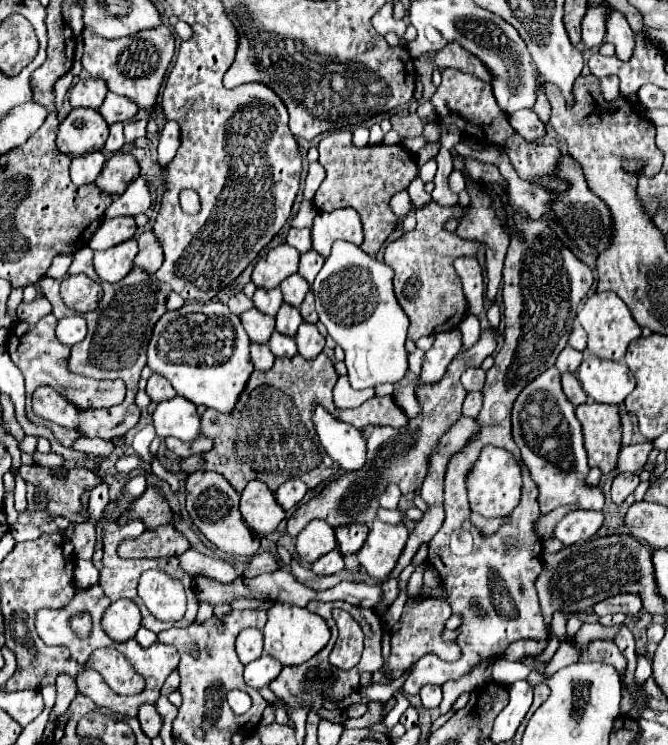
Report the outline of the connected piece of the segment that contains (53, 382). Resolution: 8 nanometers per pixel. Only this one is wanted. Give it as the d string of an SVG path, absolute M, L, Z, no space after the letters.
M48 314L44 318L40 318L38 324L28 324L26 320L18 320L16 326L10 330L8 334L8 342L6 342L6 350L12 358L12 362L20 368L20 372L24 374L26 378L26 416L34 424L40 426L46 426L52 430L52 434L56 436L56 440L62 444L62 446L70 446L78 434L74 430L66 430L62 426L56 426L52 422L47 422L41 417L37 417L34 414L32 406L30 406L30 398L32 398L32 392L42 386L42 384L48 384L52 388L56 388L58 392L62 392L68 400L76 402L76 406L80 406L82 410L86 408L106 408L106 406L112 406L112 404L120 404L124 400L124 382L120 380L96 380L92 378L82 378L82 382L78 382L78 376L76 374L70 374L66 370L66 362L68 362L68 354L70 354L70 348L64 346L54 330L56 330L56 318L54 314Z

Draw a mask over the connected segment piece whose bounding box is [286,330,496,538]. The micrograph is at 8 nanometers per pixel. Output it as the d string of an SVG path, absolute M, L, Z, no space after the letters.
M488 330L480 336L480 340L470 348L460 352L448 366L444 378L434 384L418 384L416 386L416 398L420 398L420 414L416 418L410 418L408 426L400 430L392 430L388 426L372 426L372 430L360 430L368 452L366 462L360 470L350 470L342 474L338 480L326 482L322 492L308 500L306 504L298 506L294 514L286 522L286 534L290 538L298 536L298 532L314 518L324 520L334 530L338 526L346 524L366 524L370 526L372 520L376 520L376 512L380 508L380 494L390 486L396 484L406 500L414 500L420 496L420 486L428 474L428 458L432 450L436 450L440 438L450 430L452 424L456 424L462 416L462 404L466 398L466 390L460 382L460 376L466 368L478 368L486 356L490 356L496 348L494 334Z

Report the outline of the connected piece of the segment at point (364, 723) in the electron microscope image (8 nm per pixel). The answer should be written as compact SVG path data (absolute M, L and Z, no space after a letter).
M368 703L366 713L357 719L348 718L343 724L346 729L369 728L373 724L383 720L382 711L384 703Z

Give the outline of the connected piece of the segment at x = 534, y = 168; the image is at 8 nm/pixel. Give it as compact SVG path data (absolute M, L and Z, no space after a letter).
M512 134L512 138L508 138L502 150L508 154L514 170L524 180L552 174L556 160L560 158L560 150L556 146L526 142L518 134Z

